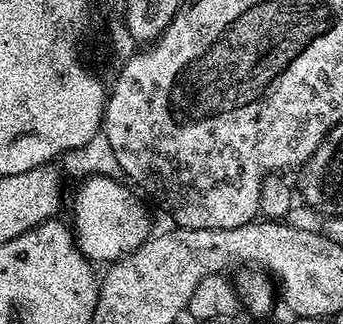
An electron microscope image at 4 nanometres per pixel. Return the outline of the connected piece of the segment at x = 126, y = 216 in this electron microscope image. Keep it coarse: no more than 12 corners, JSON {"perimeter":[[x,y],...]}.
{"perimeter":[[114,177],[75,193],[73,232],[92,263],[152,236],[147,209]]}

